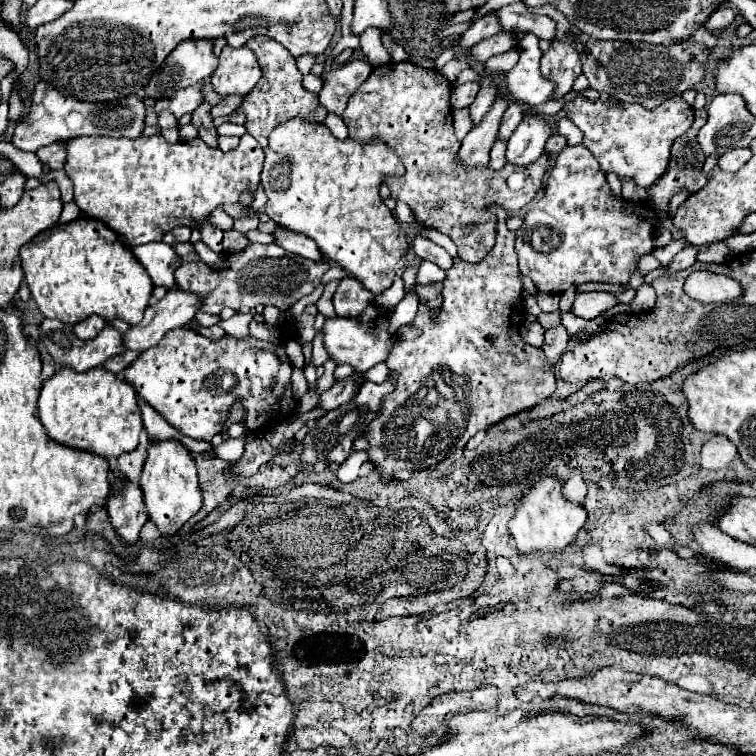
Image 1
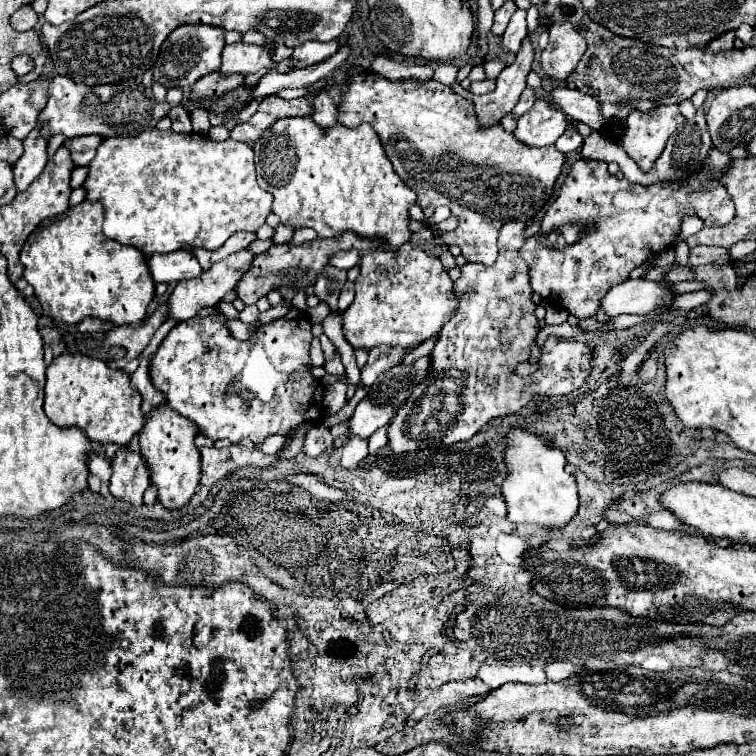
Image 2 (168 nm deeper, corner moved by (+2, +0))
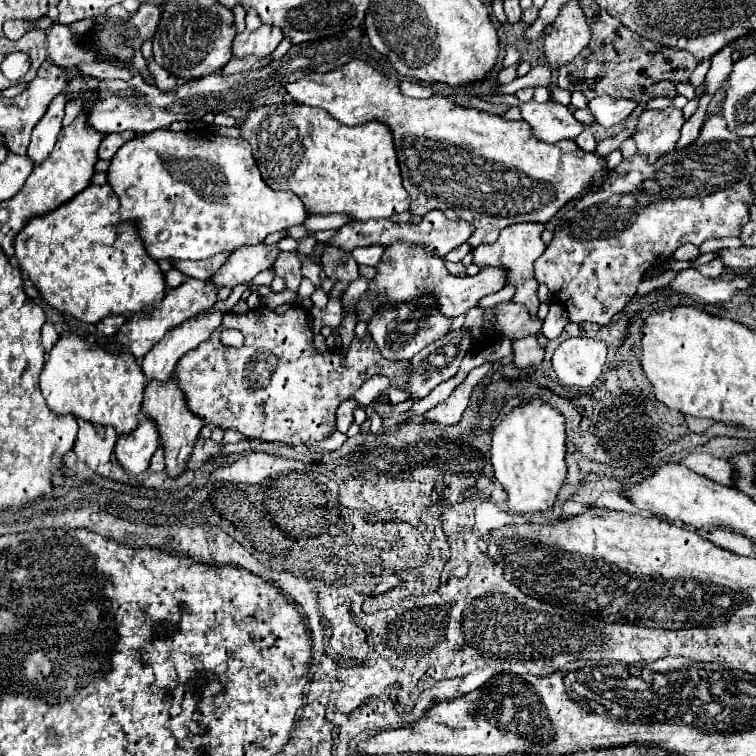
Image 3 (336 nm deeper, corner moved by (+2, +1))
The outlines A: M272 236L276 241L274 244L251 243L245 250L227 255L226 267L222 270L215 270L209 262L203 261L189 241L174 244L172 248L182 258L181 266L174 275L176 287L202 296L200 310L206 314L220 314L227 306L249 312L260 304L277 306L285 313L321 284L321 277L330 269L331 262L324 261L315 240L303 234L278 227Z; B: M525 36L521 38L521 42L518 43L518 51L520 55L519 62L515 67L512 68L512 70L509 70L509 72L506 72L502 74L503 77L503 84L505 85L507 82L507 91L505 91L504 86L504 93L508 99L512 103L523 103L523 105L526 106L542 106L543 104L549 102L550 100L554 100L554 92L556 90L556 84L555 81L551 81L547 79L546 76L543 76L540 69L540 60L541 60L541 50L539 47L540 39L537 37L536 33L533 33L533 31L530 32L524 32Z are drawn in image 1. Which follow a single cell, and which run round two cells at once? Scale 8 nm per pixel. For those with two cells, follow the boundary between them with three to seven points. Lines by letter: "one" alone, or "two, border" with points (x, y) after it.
A: two, border (276, 243), (288, 251), (308, 259), (323, 261)
B: one

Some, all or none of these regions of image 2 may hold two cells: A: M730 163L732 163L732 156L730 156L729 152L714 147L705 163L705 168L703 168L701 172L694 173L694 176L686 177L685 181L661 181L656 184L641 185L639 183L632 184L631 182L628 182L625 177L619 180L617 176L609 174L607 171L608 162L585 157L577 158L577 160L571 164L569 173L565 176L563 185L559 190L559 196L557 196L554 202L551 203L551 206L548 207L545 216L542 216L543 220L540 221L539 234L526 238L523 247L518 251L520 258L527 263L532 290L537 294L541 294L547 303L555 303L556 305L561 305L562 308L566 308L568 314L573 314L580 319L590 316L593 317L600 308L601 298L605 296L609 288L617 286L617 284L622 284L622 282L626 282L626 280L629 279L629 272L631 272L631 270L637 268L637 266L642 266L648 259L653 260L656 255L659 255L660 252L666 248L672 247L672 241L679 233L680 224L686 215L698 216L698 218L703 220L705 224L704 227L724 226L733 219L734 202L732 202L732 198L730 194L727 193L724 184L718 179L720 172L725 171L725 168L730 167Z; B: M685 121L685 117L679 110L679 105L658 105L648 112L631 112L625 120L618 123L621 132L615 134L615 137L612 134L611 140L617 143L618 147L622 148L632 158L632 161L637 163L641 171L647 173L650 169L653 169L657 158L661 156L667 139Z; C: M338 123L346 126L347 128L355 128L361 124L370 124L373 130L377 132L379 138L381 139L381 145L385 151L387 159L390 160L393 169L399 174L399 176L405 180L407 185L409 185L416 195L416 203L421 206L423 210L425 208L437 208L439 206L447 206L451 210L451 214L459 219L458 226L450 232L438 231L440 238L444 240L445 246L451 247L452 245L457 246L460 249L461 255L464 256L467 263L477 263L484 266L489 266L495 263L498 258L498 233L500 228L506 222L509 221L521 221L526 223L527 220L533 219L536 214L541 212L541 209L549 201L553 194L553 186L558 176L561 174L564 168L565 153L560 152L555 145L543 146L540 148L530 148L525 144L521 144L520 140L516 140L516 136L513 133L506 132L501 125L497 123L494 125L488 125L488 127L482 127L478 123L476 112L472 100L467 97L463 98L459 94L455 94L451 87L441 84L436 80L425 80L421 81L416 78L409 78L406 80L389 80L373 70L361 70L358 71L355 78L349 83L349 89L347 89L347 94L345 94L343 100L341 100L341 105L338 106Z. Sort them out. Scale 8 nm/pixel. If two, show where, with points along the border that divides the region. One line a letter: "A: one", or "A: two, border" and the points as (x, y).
A: one
B: one
C: one

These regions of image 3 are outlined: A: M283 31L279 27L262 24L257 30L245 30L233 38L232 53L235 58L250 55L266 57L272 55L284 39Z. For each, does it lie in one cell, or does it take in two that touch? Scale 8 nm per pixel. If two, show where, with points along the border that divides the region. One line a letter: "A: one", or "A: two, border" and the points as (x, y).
A: one

